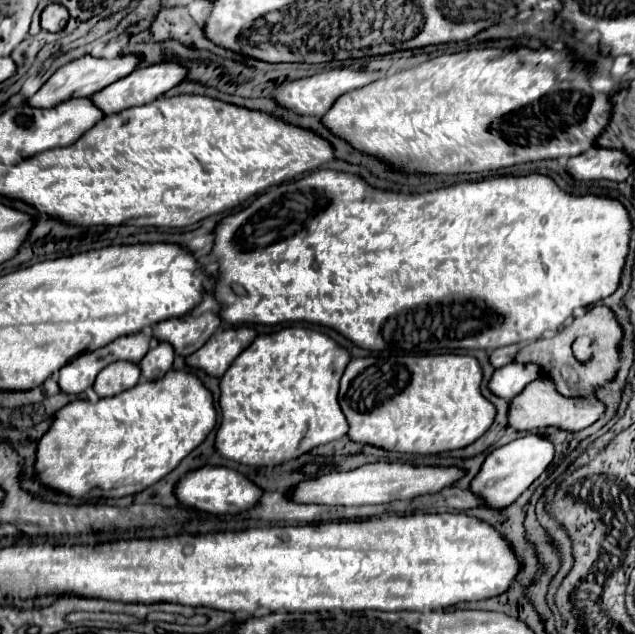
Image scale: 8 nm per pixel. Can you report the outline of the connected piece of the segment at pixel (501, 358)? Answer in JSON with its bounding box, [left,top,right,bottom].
[490,345,518,369]

